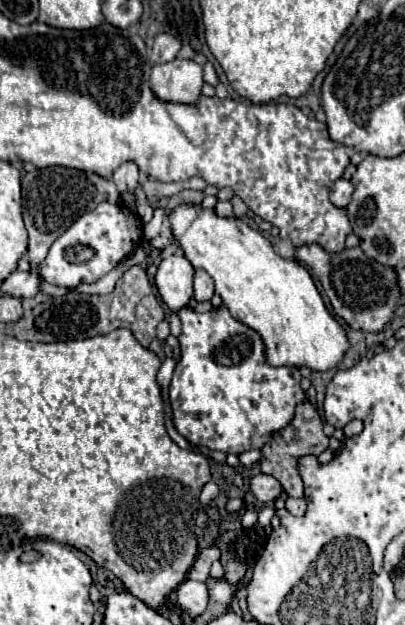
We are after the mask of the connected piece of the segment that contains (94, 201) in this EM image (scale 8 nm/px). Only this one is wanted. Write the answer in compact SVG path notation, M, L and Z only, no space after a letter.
M51 166L41 168L35 172L29 172L21 178L21 190L23 190L23 220L25 228L29 232L29 262L39 264L45 260L51 244L85 212L93 210L103 200L117 200L117 188L109 178L101 178L97 174L63 168L63 166Z

